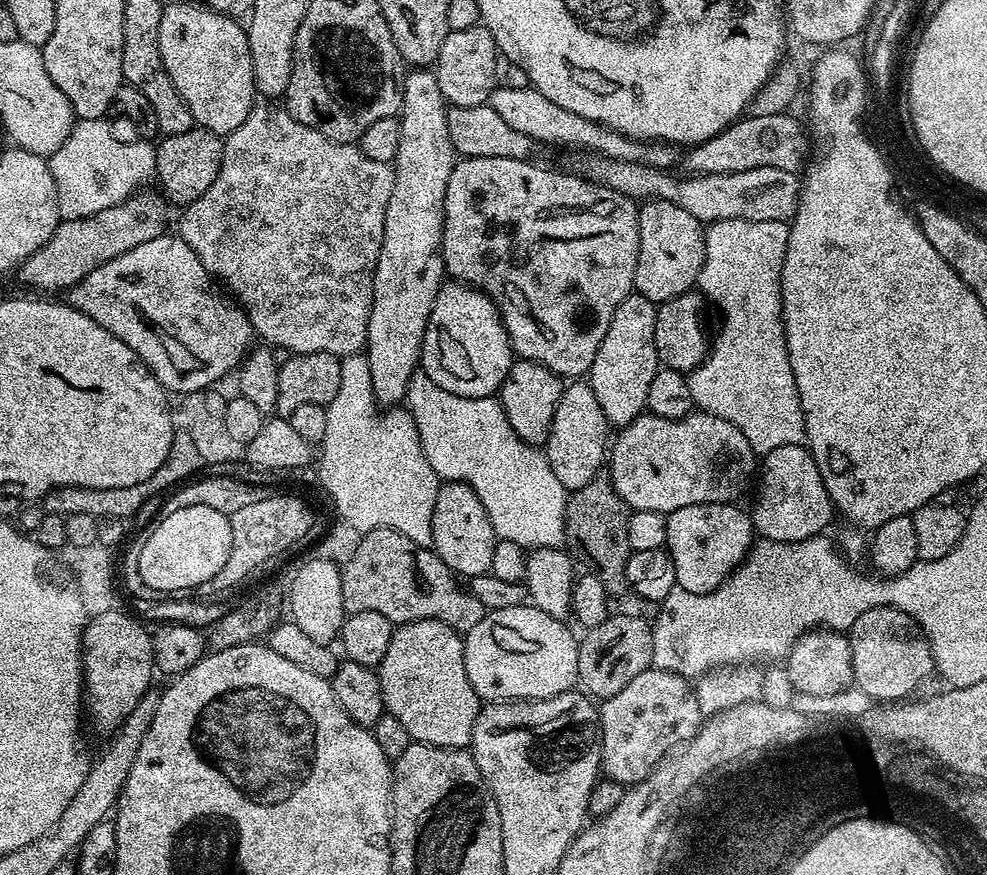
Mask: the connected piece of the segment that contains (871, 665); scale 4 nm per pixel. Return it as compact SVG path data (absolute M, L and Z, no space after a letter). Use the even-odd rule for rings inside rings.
M878 606L874 610L866 610L866 614L858 617L854 622L848 636L852 661L854 662L854 684L870 696L873 702L895 702L903 701L911 697L912 691L927 678L933 675L934 661L932 659L932 648L924 632L916 625L915 620L905 614L903 608L891 608L890 606Z

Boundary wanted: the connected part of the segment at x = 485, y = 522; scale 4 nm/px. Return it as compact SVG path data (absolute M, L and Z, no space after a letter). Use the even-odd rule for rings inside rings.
M457 480L441 483L438 494L434 498L431 549L438 554L438 558L442 558L445 566L460 578L489 575L492 571L494 546L497 539L496 532L490 526L490 518L486 518L486 506L478 502L478 494L474 494L474 490L470 490L465 484L458 483Z

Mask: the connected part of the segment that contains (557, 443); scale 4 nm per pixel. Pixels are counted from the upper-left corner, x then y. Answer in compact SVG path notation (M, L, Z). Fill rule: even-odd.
M573 379L558 398L558 410L554 410L554 422L550 426L546 445L550 470L554 470L554 478L562 482L564 489L581 488L586 486L586 482L601 475L600 467L603 464L605 467L610 452L608 432L610 433L608 419L606 414L602 414L602 406L598 406L598 398L587 379Z

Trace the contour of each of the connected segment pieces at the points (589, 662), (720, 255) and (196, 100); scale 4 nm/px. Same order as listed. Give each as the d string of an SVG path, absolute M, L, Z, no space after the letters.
M609 615L602 626L594 626L583 633L578 650L579 687L587 695L603 702L618 690L623 690L633 678L638 678L642 670L653 667L652 624L640 616Z
M715 220L713 224L707 225L704 233L704 261L698 281L699 291L702 293L705 301L712 304L720 311L720 329L716 336L711 337L708 355L704 361L687 373L690 394L692 395L693 405L699 411L709 412L718 418L726 418L726 422L734 422L742 434L746 434L746 442L750 442L753 452L767 453L778 446L803 445L804 438L804 415L802 414L802 402L798 394L798 386L794 382L794 374L790 370L790 354L786 346L786 334L784 333L784 315L782 314L782 301L780 301L780 279L782 278L782 262L786 258L786 246L788 245L789 225L785 222L746 222L745 220Z
M200 2L172 5L169 3L162 14L162 27L158 30L158 50L162 50L162 62L166 66L166 74L170 74L170 82L174 82L186 106L190 106L193 121L221 138L238 130L238 126L246 122L254 107L252 99L257 99L258 96L248 34L245 25L240 23L239 19L224 16L213 8L204 7Z

